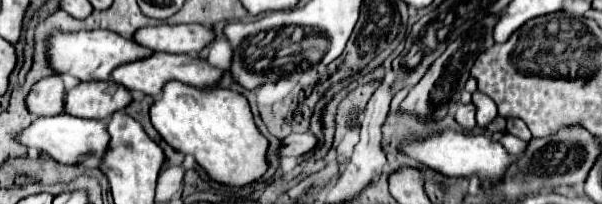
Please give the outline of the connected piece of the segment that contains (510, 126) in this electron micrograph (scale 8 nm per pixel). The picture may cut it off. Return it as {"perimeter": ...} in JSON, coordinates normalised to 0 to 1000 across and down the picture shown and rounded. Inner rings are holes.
{"perimeter":[[[846,578],[846,588],[842,588],[842,637],[846,637],[849,657],[855,657],[859,676],[865,676],[865,686],[882,686],[882,647],[879,647],[879,627],[872,618],[872,598],[862,598],[862,588]]]}

